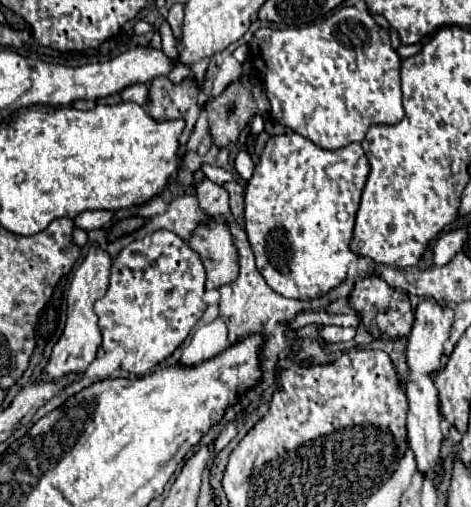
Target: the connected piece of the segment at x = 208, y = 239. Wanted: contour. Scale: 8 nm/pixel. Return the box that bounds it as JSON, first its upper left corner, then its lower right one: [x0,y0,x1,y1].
[189,218,237,288]

